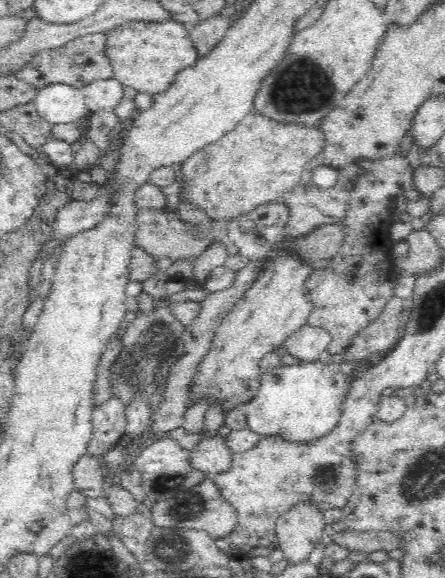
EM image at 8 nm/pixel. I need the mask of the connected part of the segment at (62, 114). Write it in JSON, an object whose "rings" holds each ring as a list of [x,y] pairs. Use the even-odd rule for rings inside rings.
{"rings":[[[49,84],[38,89],[32,102],[39,115],[53,125],[80,121],[88,110],[81,89],[69,84]]]}

